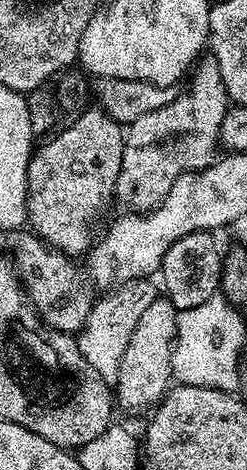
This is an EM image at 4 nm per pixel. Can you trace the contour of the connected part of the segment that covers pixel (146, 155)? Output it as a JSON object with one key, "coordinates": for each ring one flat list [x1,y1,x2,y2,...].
{"coordinates":[[210,55,201,56,187,78,187,83,188,86,181,88,175,99,166,103,166,107,158,107,158,111,150,111,150,115,142,115,142,119,134,119,134,123,127,126,122,147,122,171,118,171,115,200,128,205,124,207,129,210,147,211,156,208,183,173,199,173,217,160,216,145,218,149,222,141,222,119,230,107,218,59]]}

